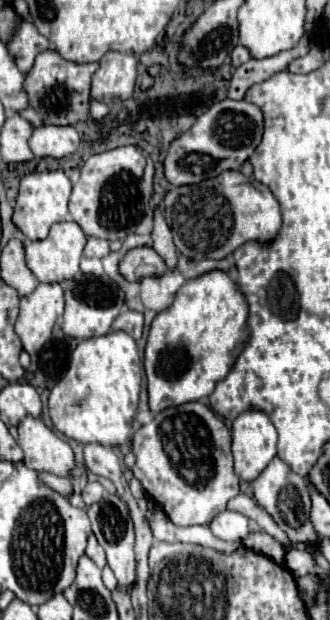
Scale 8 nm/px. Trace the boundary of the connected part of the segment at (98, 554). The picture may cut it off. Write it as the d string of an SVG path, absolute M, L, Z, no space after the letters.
M89 536L89 544L87 544L87 550L85 550L85 554L99 566L99 568L103 568L105 564L107 564L107 558L105 558L105 550L99 546L99 542L97 542L97 538L95 536Z

